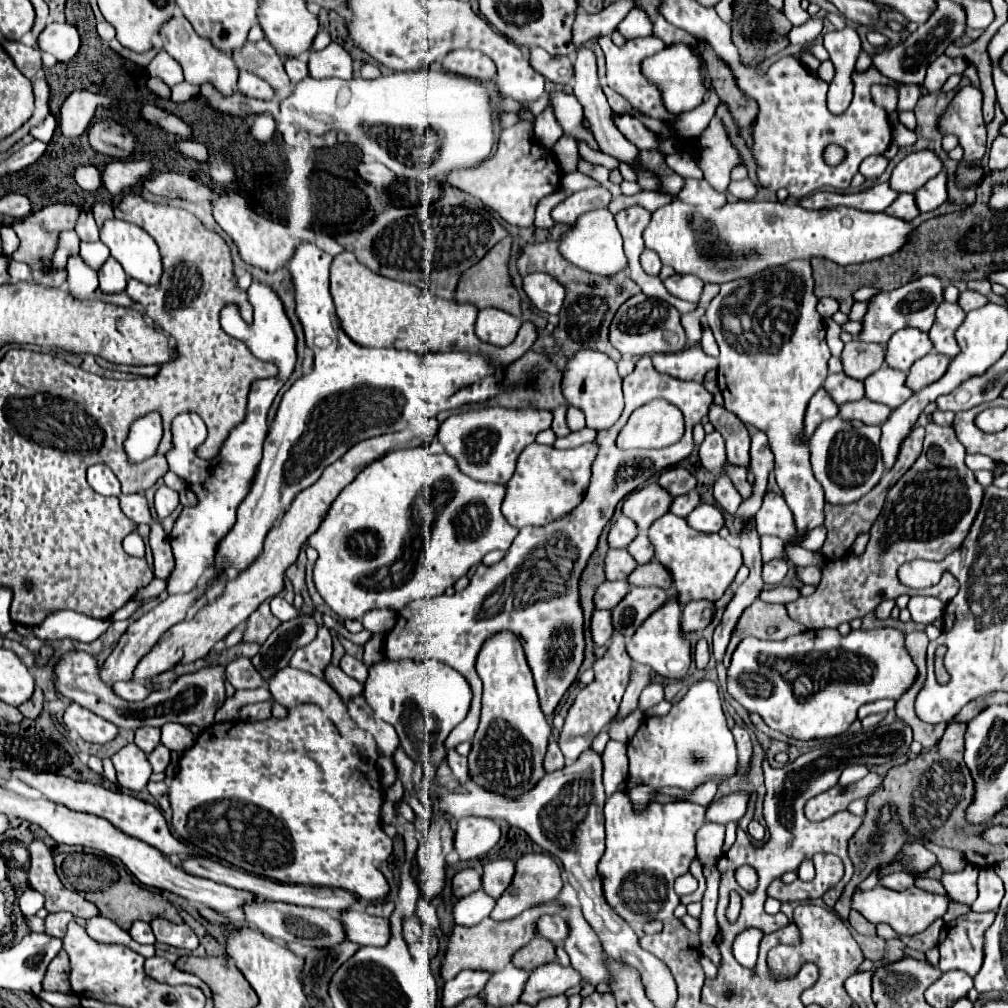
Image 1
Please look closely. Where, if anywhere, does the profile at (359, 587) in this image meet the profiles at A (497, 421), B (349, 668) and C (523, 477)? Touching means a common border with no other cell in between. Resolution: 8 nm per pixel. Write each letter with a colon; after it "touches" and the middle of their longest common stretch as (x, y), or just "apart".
A: touches (469, 475)
B: apart
C: touches (502, 512)

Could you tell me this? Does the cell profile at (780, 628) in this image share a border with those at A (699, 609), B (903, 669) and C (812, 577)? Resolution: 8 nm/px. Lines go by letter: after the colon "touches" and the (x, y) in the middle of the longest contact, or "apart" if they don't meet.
A: apart
B: touches (768, 639)
C: apart

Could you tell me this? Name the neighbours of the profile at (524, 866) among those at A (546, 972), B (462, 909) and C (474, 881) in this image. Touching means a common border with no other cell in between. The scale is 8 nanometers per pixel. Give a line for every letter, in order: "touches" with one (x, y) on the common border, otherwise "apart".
A: apart
B: touches (494, 907)
C: apart

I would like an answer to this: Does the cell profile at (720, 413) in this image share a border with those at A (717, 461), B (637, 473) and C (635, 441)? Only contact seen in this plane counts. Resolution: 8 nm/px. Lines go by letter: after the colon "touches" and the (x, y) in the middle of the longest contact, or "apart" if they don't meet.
A: touches (725, 443)
B: touches (708, 409)
C: apart

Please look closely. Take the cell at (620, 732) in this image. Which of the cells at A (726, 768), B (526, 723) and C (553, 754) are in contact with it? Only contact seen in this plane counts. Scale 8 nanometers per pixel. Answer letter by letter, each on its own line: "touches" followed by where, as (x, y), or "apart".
A: touches (636, 730)
B: apart
C: apart

